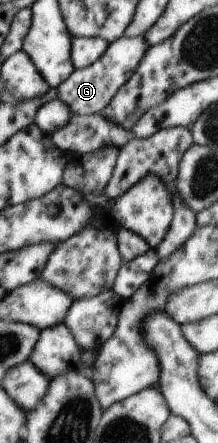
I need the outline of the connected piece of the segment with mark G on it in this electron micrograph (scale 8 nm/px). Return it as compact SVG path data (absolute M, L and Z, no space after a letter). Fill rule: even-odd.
M124 35L117 42L110 43L93 64L71 71L69 78L57 86L56 98L61 100L73 115L99 113L107 106L117 89L131 78L148 47L145 37Z

